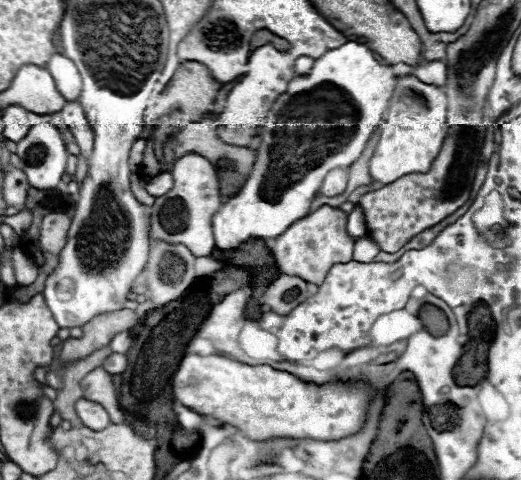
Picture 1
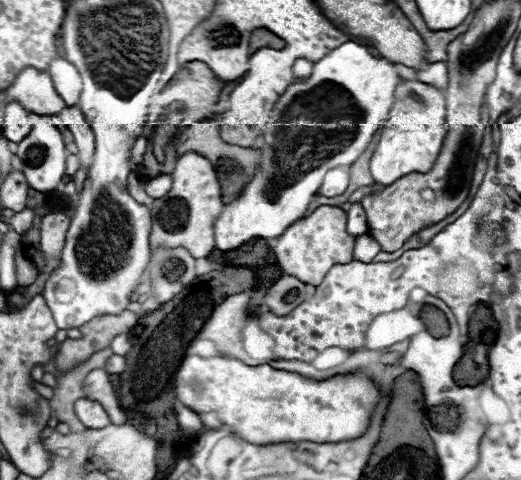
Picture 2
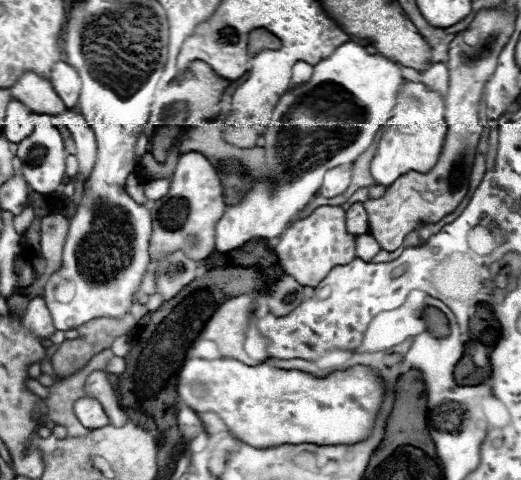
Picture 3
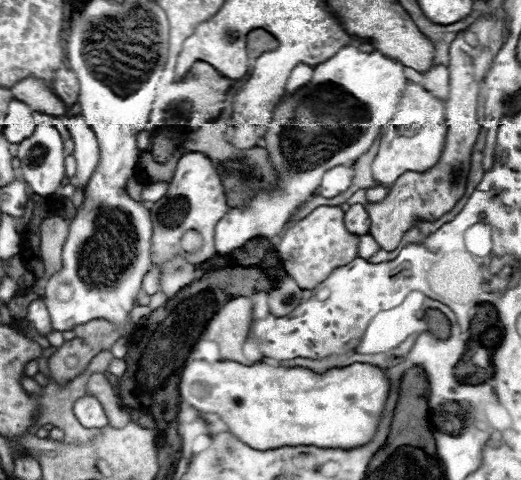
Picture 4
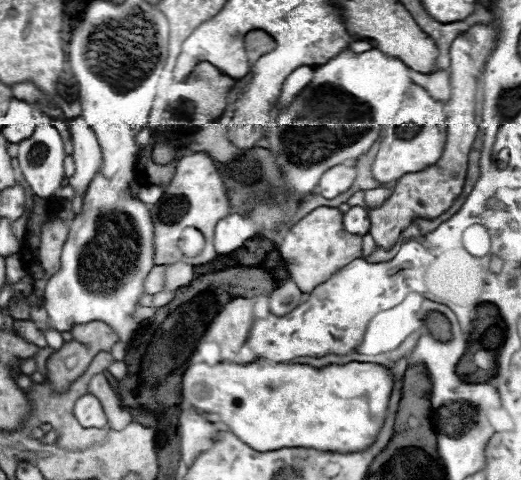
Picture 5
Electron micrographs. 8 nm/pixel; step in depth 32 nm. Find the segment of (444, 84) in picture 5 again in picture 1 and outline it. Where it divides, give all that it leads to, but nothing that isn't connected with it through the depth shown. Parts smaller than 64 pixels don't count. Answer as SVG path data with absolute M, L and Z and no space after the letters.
M424 60L422 64L414 66L412 74L424 84L436 84L436 86L446 84L446 64L442 60Z

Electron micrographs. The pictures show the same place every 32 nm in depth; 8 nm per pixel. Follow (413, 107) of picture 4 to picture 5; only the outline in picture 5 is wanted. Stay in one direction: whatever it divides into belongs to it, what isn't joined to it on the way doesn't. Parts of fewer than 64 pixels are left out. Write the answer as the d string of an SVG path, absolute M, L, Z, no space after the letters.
M410 86L410 96L406 96L406 100L402 102L400 114L394 118L394 124L386 126L380 134L380 150L372 164L374 180L378 180L380 184L396 182L406 172L420 172L438 162L446 144L446 118L442 108L444 104L434 100L422 86Z

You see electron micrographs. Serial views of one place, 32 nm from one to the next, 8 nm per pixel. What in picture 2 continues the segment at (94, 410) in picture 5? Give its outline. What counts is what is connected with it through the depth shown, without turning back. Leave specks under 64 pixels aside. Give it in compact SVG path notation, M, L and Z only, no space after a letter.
M76 400L74 404L74 410L76 410L76 416L80 418L80 422L86 426L86 428L92 428L92 430L98 430L98 428L104 428L110 424L110 418L106 416L106 410L94 402L94 400Z

